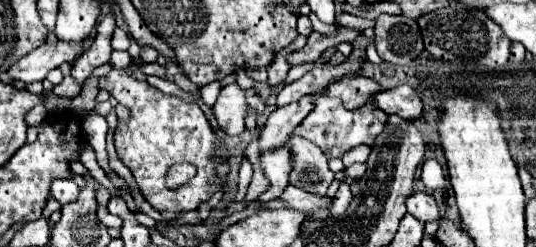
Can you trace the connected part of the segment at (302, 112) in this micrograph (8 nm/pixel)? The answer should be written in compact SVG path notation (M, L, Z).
M319 94L303 96L303 98L299 98L299 102L287 104L285 108L277 108L275 112L271 112L261 130L261 136L259 136L261 150L283 146L287 142L289 134L293 132L293 128L313 110L315 98L319 98Z

